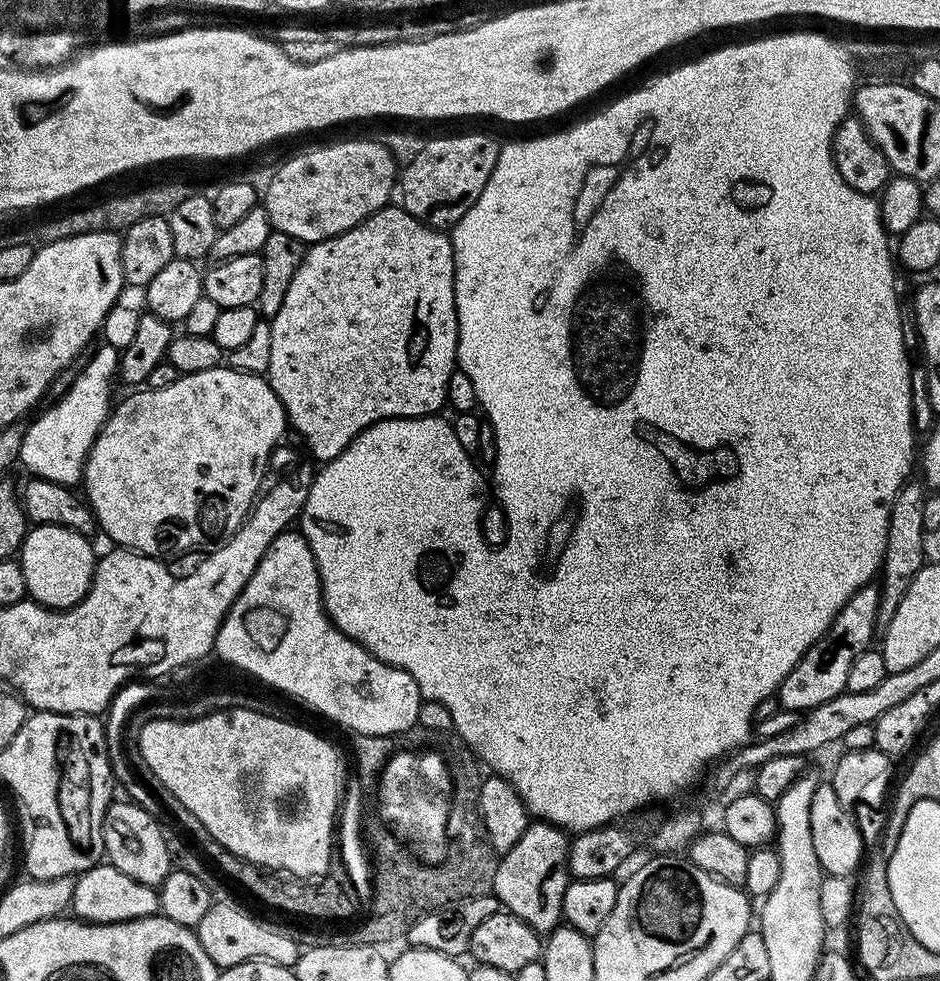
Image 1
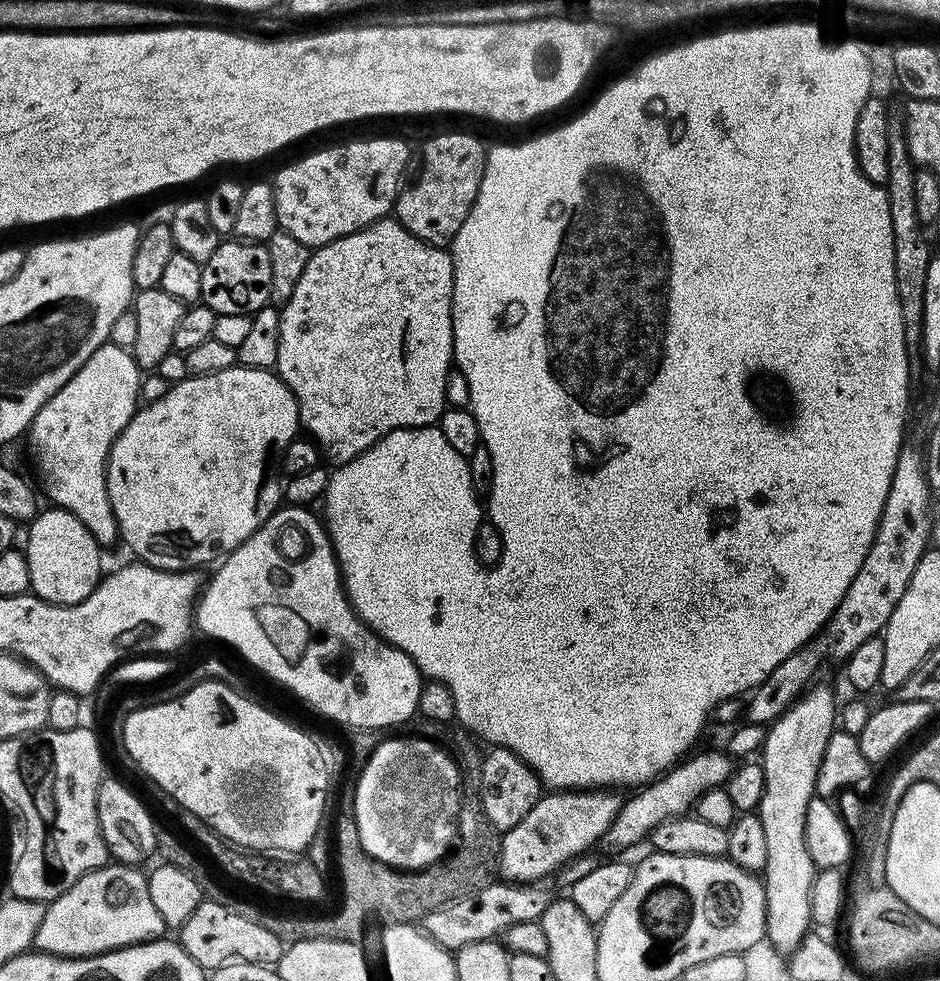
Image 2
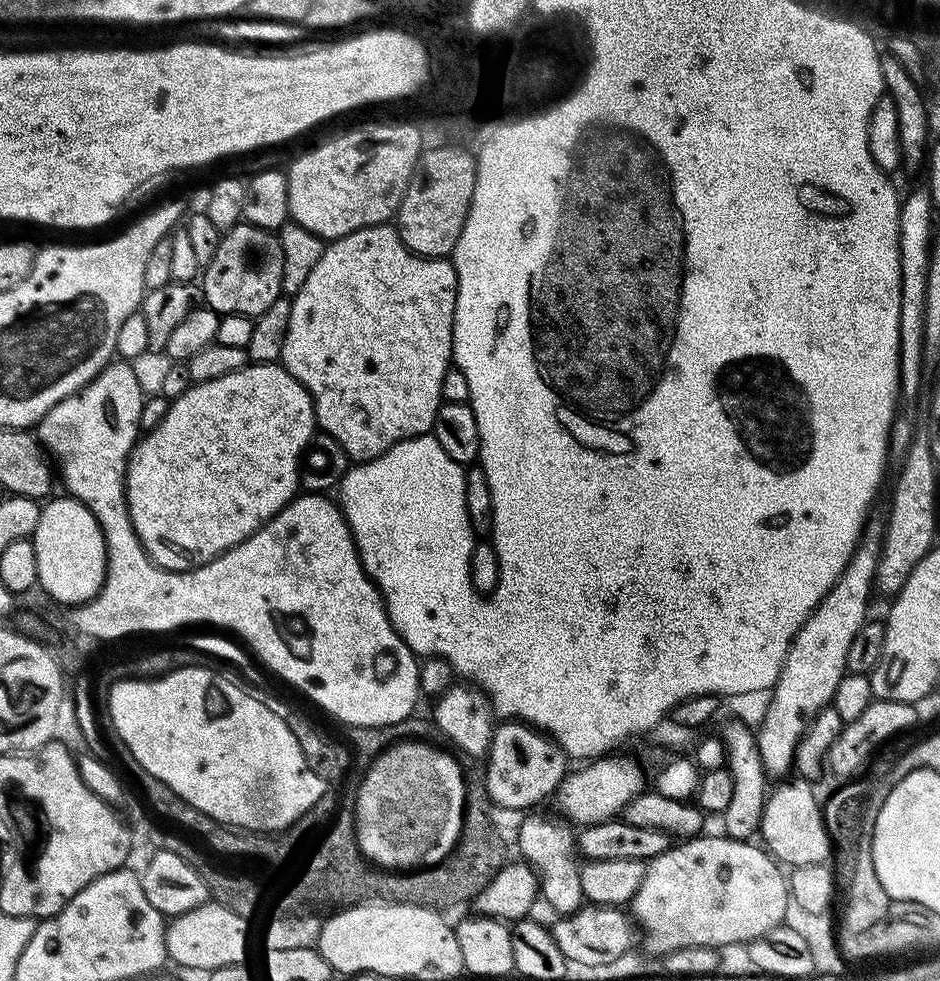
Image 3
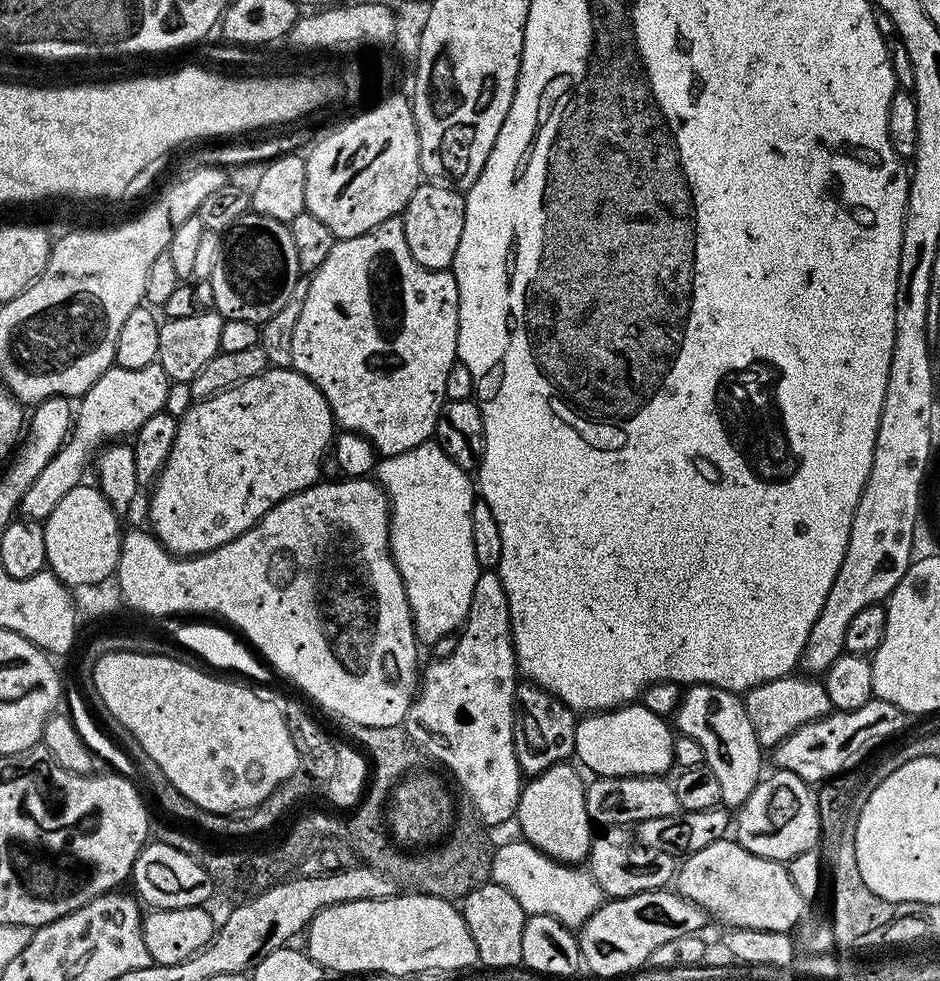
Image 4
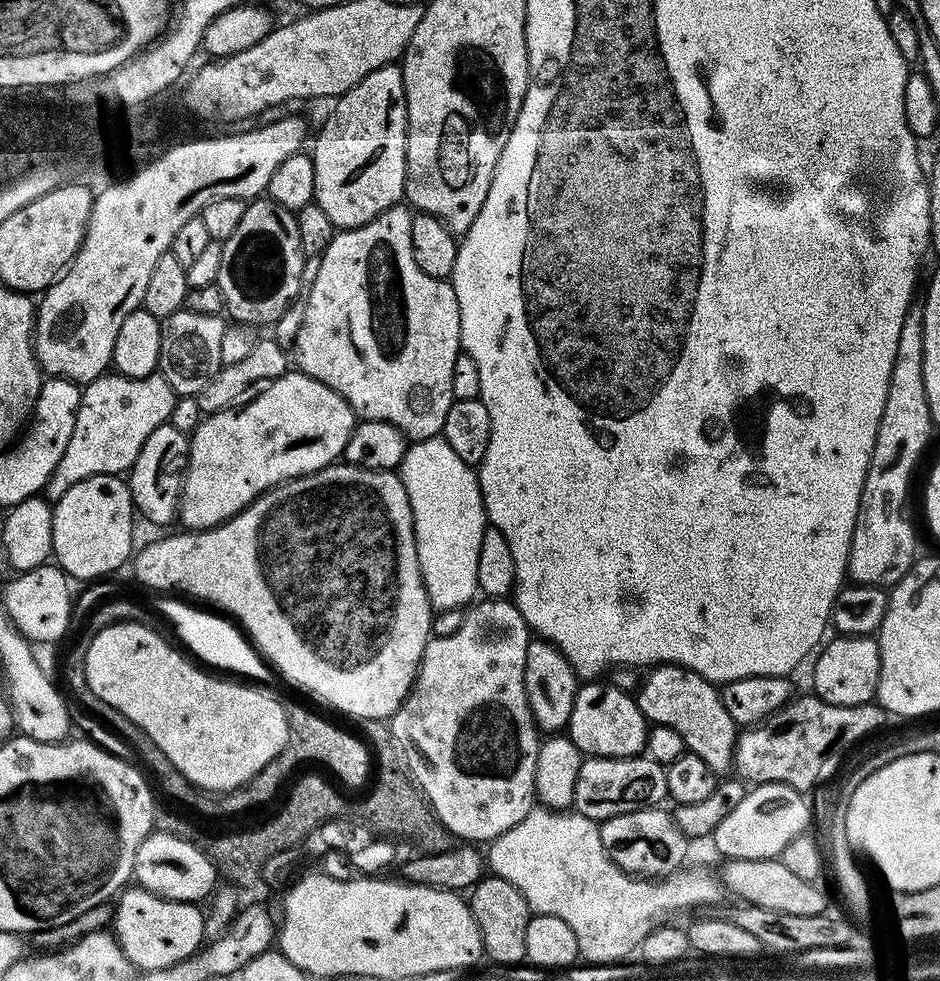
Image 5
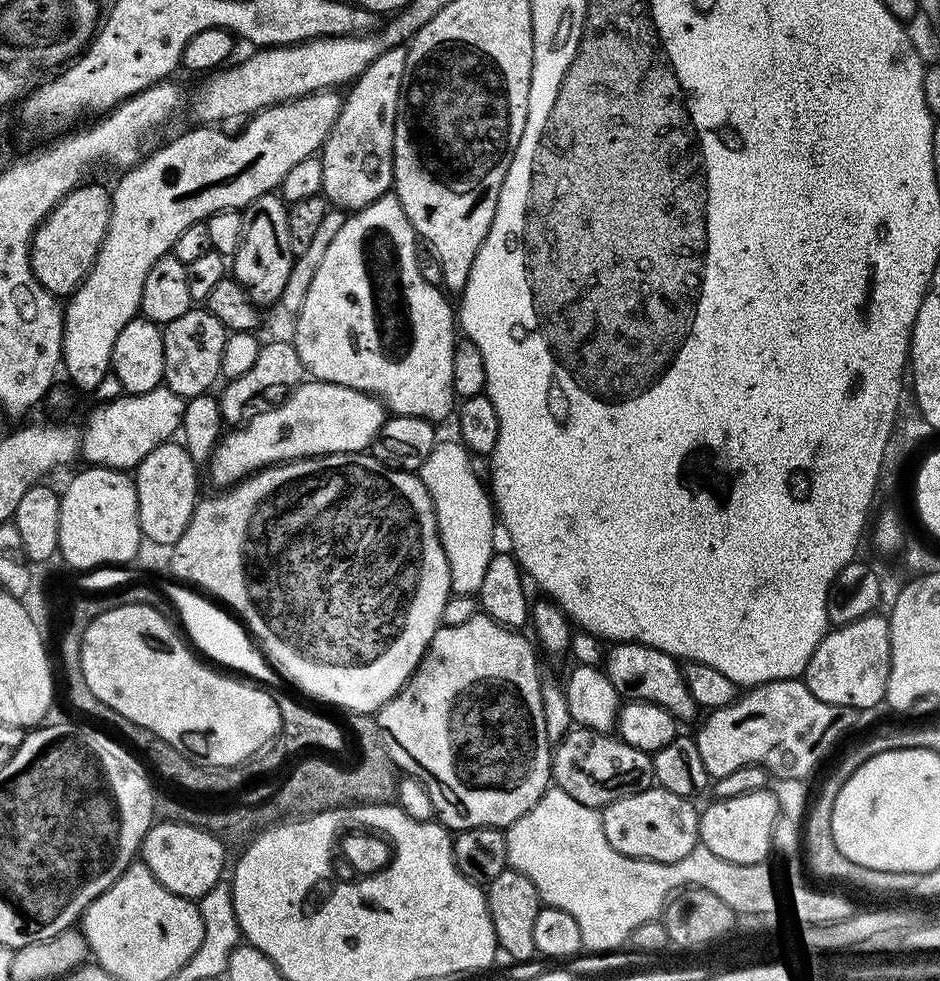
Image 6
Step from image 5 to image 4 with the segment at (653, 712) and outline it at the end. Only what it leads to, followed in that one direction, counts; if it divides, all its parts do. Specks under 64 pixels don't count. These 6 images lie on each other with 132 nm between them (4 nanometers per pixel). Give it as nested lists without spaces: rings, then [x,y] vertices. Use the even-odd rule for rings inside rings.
[[[709,684],[685,687],[674,713],[674,728],[679,735],[694,738],[694,742],[702,746],[704,764],[712,771],[714,778],[718,778],[720,804],[729,810],[742,807],[762,779],[762,749],[754,734],[754,726],[750,726],[743,699],[735,692]]]

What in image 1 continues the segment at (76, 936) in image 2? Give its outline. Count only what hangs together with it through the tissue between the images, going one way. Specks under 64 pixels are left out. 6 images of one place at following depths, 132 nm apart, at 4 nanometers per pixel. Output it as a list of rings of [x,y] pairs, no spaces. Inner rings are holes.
[[[101,862],[88,872],[80,873],[70,908],[79,919],[87,923],[117,924],[157,915],[160,912],[160,893],[153,885],[138,882],[130,878],[130,874],[122,874],[122,870],[114,865]]]

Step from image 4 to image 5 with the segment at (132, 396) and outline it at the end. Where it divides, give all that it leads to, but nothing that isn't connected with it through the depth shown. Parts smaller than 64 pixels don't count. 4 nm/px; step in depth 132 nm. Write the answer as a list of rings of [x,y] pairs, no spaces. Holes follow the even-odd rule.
[[[105,374],[96,380],[87,381],[80,394],[80,409],[75,417],[74,432],[47,484],[47,499],[52,502],[59,500],[66,490],[70,490],[70,486],[91,476],[127,473],[138,458],[138,450],[142,450],[146,438],[150,438],[158,426],[173,419],[172,411],[176,403],[176,391],[159,374],[150,375],[145,380]]]

